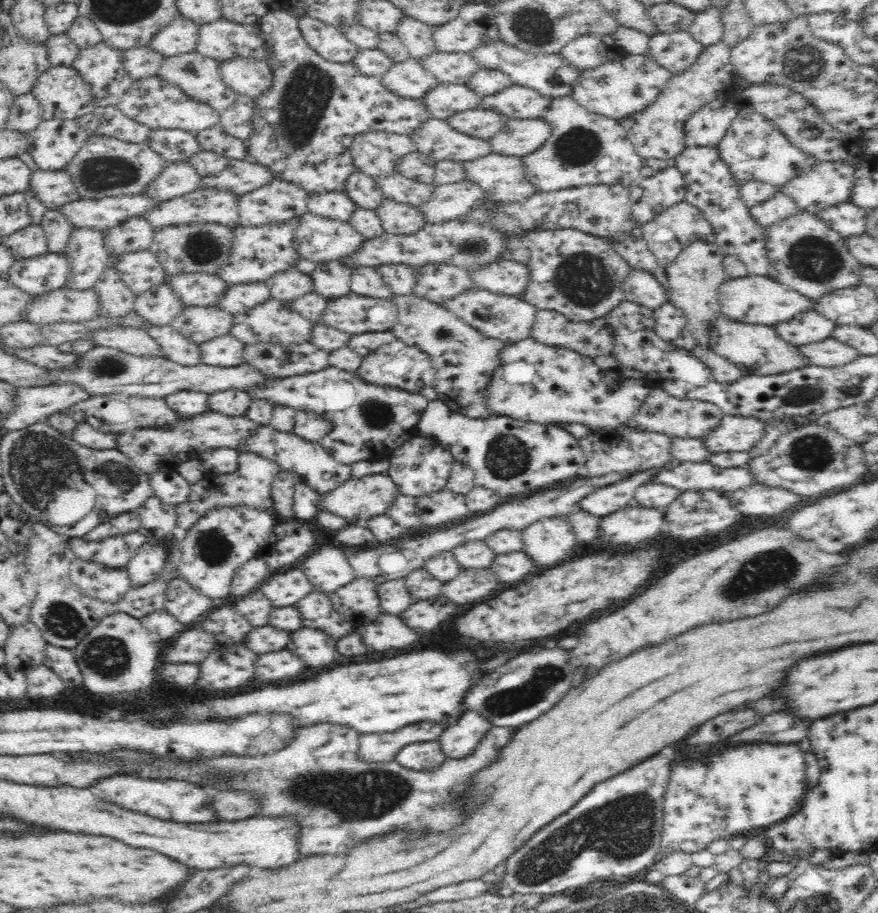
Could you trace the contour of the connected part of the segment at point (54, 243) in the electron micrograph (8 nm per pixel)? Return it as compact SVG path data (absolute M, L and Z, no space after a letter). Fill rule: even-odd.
M48 209L42 219L41 228L46 236L46 252L64 253L66 245L70 242L73 226L60 209Z

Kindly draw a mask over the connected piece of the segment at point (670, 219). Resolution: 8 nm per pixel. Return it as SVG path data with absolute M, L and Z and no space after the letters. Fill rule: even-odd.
M686 201L669 206L658 216L649 220L646 224L639 226L637 233L646 241L651 253L658 259L660 266L668 266L676 260L676 256L694 240L707 240L715 242L713 229L710 223L704 218L702 211Z

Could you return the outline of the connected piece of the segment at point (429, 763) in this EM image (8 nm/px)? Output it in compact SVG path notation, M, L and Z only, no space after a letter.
M438 740L422 742L422 744L408 744L395 756L395 760L404 768L418 772L433 771L446 759L448 756L442 752Z

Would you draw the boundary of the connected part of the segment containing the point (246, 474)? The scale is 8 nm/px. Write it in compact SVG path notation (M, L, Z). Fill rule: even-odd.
M238 453L238 470L235 470L234 474L232 474L232 480L220 480L220 482L222 482L220 486L214 484L214 492L216 492L218 498L204 498L202 502L198 502L200 506L196 506L196 510L194 510L194 506L188 506L188 502L180 503L177 506L177 526L182 528L182 530L191 529L199 518L202 518L212 509L244 505L260 511L272 512L274 499L271 497L271 488L274 479L282 468L280 468L280 465L276 464L276 462L266 457L254 453ZM190 516L194 516L194 518L198 516L198 518L192 520Z

